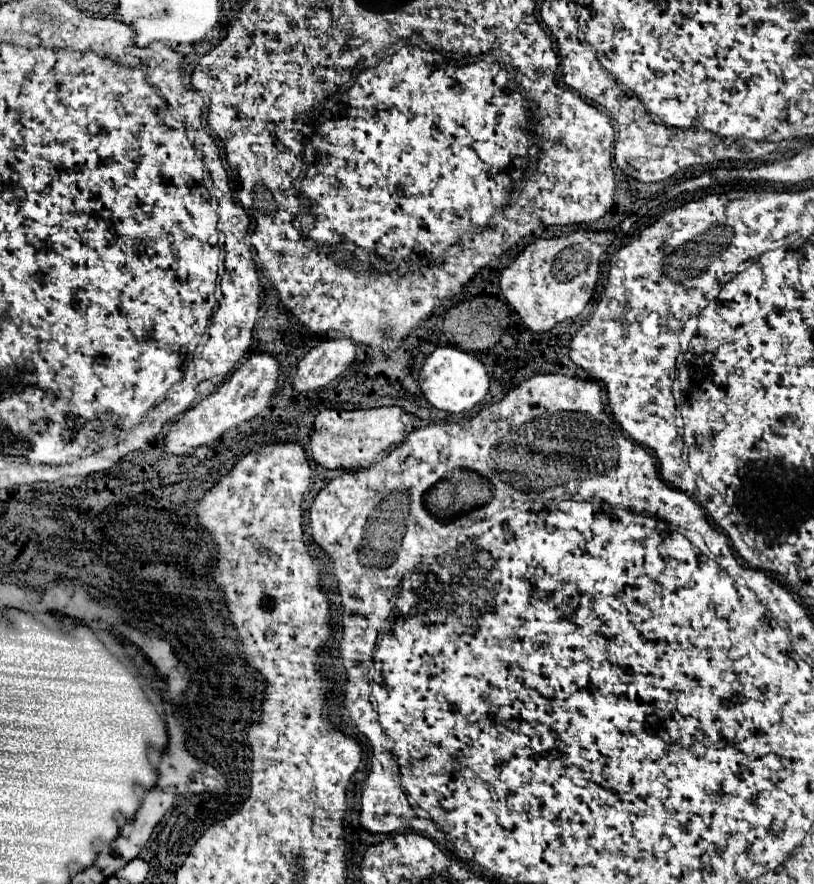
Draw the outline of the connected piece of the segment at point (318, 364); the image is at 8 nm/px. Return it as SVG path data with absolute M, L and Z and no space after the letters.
M336 337L316 345L298 365L292 381L296 391L314 391L342 375L358 357L358 347L348 337Z

